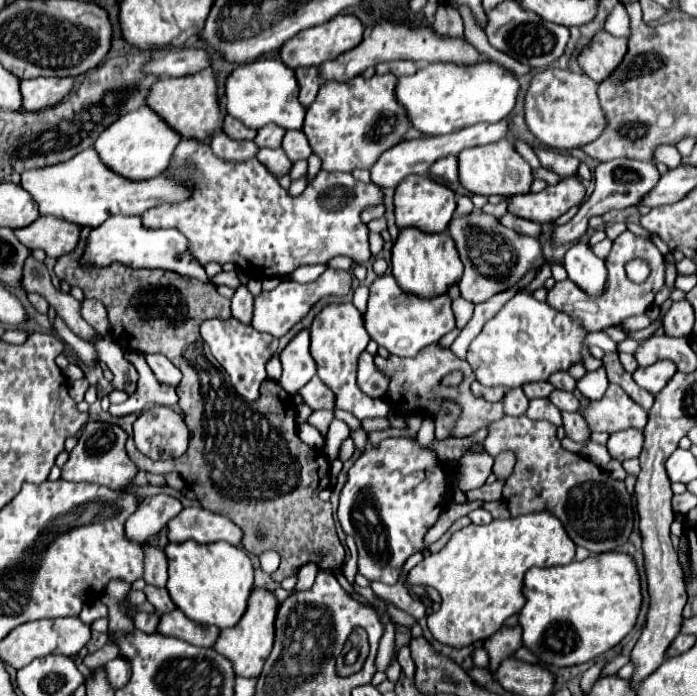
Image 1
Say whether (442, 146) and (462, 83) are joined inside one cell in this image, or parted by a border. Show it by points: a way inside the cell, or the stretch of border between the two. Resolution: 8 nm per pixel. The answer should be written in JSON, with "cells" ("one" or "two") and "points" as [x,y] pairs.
{"cells":"two","points":[[426,136],[445,136],[482,122],[497,123],[501,119],[508,118]]}

